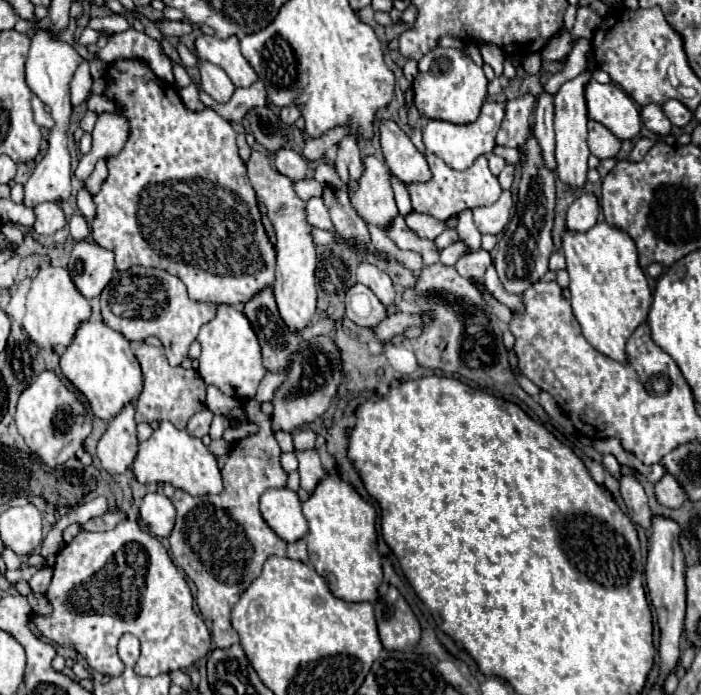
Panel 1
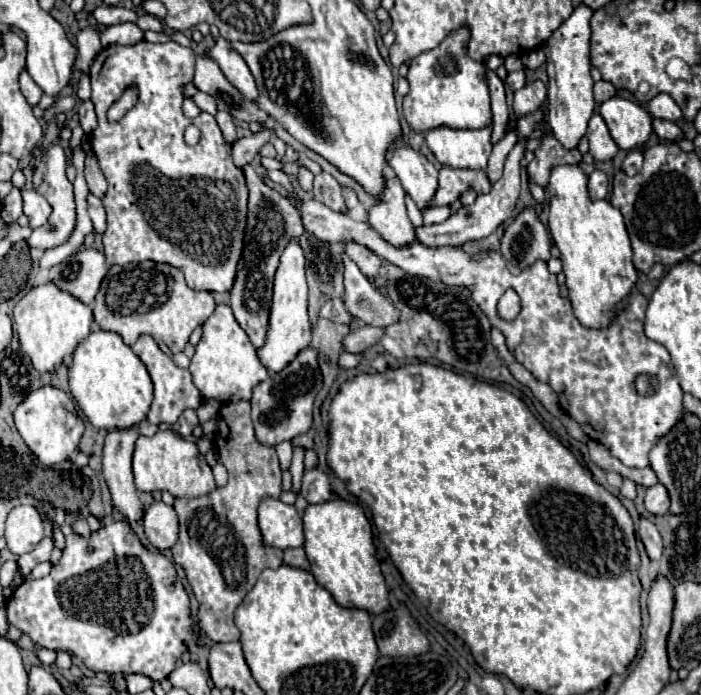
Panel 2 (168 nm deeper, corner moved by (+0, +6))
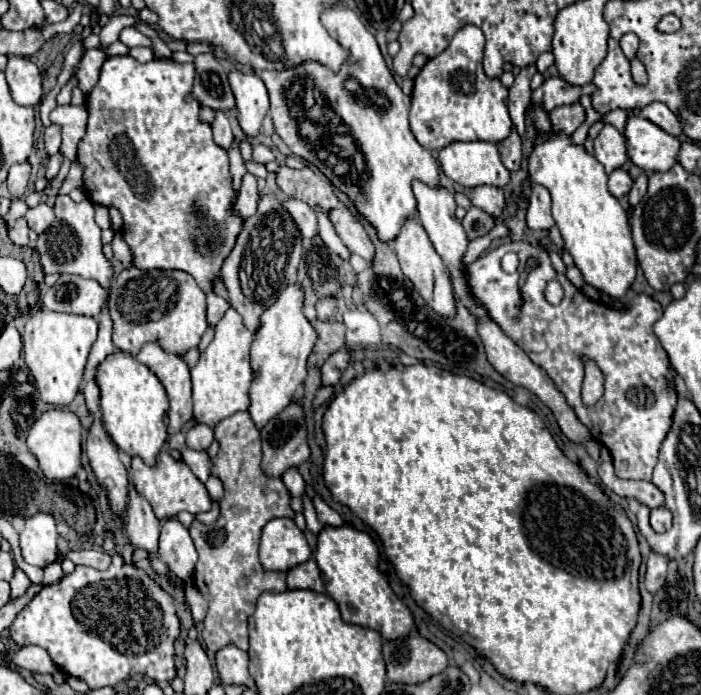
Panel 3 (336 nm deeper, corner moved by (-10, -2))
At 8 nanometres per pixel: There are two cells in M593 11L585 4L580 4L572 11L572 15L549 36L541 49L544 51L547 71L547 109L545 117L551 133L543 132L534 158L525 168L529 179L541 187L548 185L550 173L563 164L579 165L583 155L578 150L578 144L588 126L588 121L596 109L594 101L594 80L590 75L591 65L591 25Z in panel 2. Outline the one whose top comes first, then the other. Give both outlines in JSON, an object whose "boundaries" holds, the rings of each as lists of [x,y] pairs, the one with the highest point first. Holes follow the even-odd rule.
{"boundaries":[[[[580,4],[572,15],[549,36],[541,49],[544,51],[547,71],[547,109],[545,117],[554,138],[567,150],[578,149],[578,144],[588,126],[588,121],[596,109],[594,101],[594,80],[590,75],[591,65],[591,25],[593,11],[585,4]]],[[[543,132],[539,138],[540,145],[534,150],[534,158],[525,168],[529,179],[541,187],[548,185],[550,173],[557,166],[563,164],[579,165],[583,162],[583,155],[578,149],[567,150],[554,138],[551,133]]]]}

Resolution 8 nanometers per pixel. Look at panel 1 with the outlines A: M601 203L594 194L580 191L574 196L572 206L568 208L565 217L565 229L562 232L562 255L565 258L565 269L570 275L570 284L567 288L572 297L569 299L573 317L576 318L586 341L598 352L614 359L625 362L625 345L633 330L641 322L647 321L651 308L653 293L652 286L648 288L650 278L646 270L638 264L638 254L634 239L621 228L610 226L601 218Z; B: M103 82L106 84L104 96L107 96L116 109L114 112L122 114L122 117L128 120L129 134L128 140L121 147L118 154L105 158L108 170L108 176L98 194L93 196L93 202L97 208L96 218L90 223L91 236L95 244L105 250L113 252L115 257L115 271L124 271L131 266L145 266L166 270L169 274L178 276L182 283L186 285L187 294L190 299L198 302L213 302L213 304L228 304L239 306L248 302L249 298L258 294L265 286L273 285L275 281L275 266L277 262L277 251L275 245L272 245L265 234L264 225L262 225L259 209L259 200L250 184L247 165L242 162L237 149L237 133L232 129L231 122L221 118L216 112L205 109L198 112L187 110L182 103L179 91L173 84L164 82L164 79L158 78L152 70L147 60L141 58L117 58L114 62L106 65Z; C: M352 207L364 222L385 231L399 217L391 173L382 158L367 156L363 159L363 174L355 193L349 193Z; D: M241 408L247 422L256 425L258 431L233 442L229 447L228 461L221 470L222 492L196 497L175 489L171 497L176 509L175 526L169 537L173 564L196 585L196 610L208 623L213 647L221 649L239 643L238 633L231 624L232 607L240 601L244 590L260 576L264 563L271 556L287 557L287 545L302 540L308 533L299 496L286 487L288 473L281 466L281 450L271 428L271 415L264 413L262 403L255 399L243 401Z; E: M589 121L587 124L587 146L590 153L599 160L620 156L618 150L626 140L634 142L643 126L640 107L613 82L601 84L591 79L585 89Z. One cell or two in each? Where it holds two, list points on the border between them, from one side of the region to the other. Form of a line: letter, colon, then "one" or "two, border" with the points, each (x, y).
A: two, border (600, 219), (584, 230), (565, 229)
B: one
C: one
D: two, border (285, 487), (266, 489), (259, 497), (258, 508), (261, 517), (268, 527), (286, 545)
E: two, border (589, 119), (595, 119), (605, 125), (623, 142)

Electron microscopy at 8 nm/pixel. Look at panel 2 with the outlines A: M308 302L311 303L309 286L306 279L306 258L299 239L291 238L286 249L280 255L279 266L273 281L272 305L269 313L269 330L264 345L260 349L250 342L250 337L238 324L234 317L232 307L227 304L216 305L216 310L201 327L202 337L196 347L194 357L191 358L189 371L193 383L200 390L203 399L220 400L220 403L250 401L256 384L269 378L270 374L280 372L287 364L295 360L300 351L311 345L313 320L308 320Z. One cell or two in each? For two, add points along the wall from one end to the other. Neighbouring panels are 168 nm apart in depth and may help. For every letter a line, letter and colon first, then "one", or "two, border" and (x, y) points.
A: two, border (257, 349), (256, 355), (259, 361), (270, 373)

